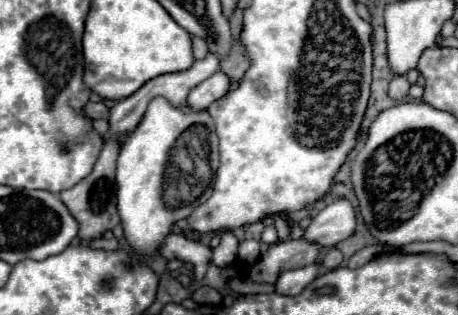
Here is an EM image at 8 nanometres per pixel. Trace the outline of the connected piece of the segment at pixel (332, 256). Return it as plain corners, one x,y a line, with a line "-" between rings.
330,248
328,252
326,252
326,256
324,256
324,268
326,270
334,270
334,268
338,268
342,264
342,252
338,250
338,248

